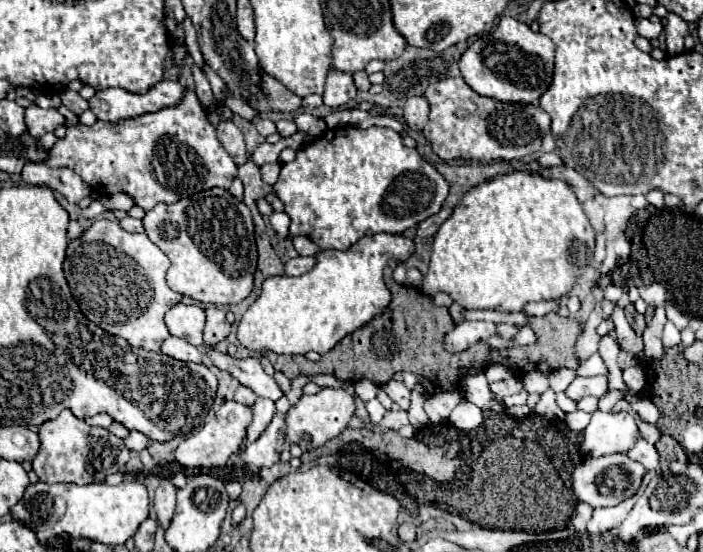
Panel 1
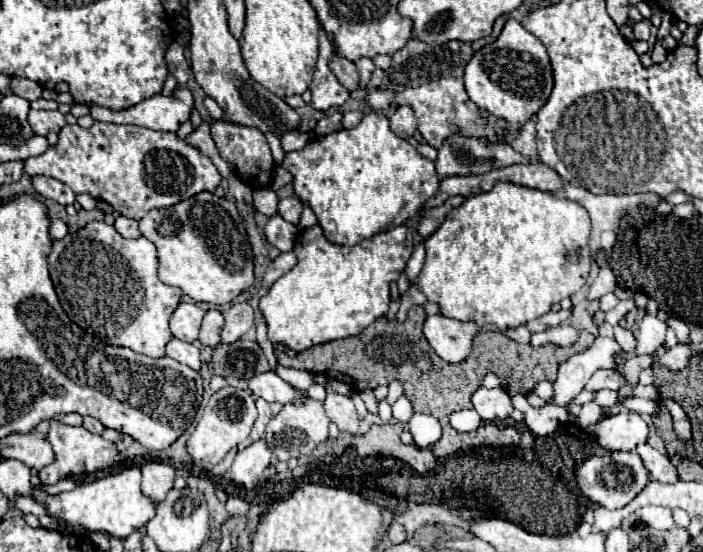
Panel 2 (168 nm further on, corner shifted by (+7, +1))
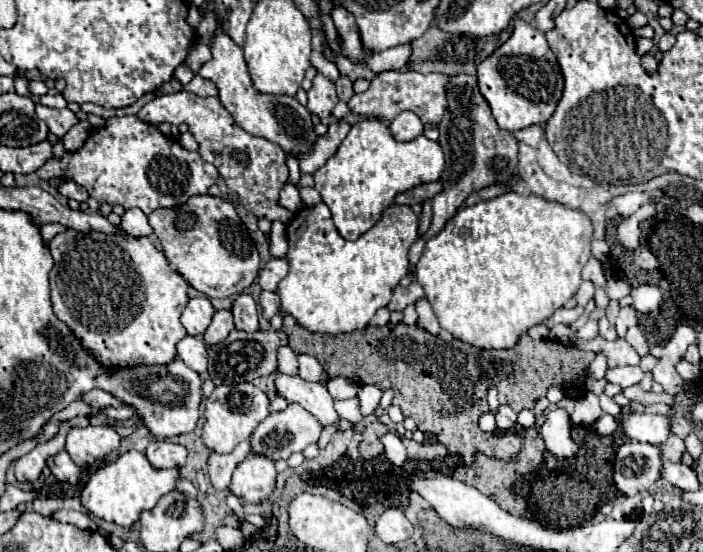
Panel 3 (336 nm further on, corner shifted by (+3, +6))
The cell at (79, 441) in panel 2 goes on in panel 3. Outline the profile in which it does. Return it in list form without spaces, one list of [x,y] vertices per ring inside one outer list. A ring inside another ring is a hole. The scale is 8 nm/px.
[[[102,425],[102,427],[84,427],[84,429],[72,429],[66,437],[66,451],[72,457],[74,463],[82,467],[84,465],[94,465],[98,459],[108,455],[110,451],[118,449],[120,445],[120,435]]]

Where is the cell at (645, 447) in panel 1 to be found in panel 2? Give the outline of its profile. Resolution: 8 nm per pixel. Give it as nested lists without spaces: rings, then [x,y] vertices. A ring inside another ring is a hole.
[[[640,444],[634,452],[642,458],[644,468],[648,470],[648,474],[652,478],[656,478],[660,482],[676,482],[678,480],[676,468],[670,464],[670,460],[668,460],[666,454],[660,454],[650,444]]]

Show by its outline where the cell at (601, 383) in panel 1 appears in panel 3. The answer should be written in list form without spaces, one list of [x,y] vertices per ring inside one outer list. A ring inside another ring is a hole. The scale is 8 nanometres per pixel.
[[[616,367],[606,371],[606,379],[610,383],[618,383],[622,387],[632,387],[644,379],[644,371],[640,367]]]

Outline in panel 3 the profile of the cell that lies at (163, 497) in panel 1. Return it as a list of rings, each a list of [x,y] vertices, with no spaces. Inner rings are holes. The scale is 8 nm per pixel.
[[[158,439],[152,441],[146,447],[146,457],[150,459],[150,463],[156,469],[168,469],[168,467],[184,467],[186,463],[186,449],[184,445],[166,441],[166,439]]]

